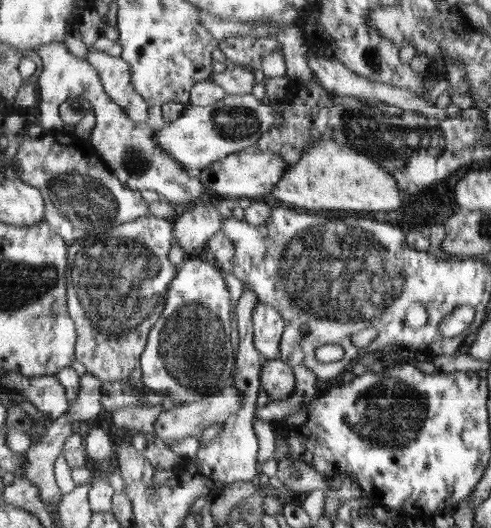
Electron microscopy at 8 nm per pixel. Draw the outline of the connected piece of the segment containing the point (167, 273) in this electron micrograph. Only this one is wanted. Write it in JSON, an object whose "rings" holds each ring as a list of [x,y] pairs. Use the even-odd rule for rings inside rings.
{"rings":[[[150,215],[120,224],[101,237],[78,239],[69,245],[68,306],[77,326],[77,360],[86,366],[87,372],[102,381],[124,380],[144,390],[143,407],[159,406],[166,398],[144,385],[141,358],[152,327],[163,315],[168,288],[178,274],[179,268],[171,261],[173,242],[174,222]]]}

